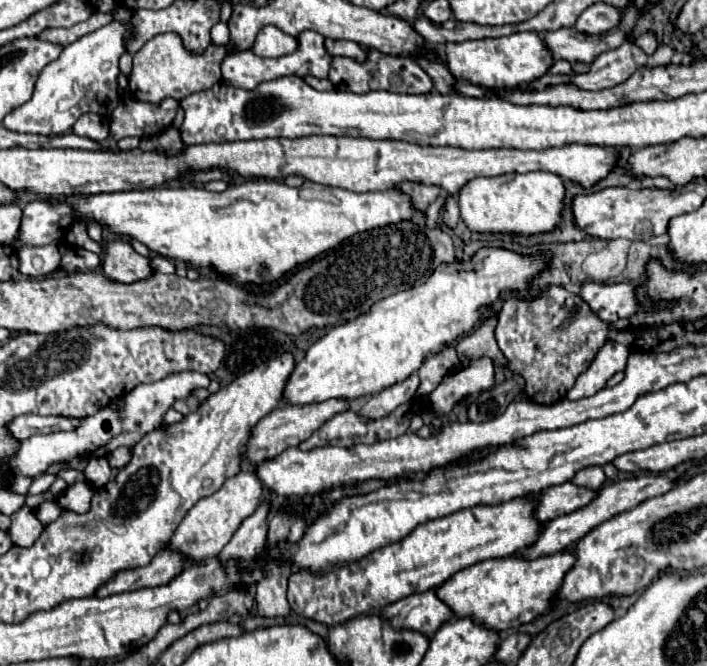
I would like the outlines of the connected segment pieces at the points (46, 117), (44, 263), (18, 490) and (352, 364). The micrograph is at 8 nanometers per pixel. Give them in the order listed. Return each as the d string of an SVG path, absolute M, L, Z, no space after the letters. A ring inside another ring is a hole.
M115 20L65 46L61 56L49 62L39 74L31 100L11 110L5 116L3 126L13 132L57 136L71 130L75 120L85 112L109 118L111 112L121 104L121 96L117 92L119 58L127 52L127 40L131 36L133 36L133 24ZM67 102L71 102L73 106L69 106Z
M51 242L47 246L23 244L17 250L19 272L29 278L39 278L39 276L47 276L51 272L57 272L61 266L61 258L63 258L59 246L61 246L59 242Z
M17 476L17 478L11 482L9 490L11 490L11 492L15 492L15 494L27 494L27 492L29 492L29 486L31 486L31 478Z
M491 248L489 256L471 270L459 270L455 264L439 266L425 284L375 302L365 314L331 328L319 338L291 372L283 402L289 406L319 404L331 398L355 402L359 396L367 398L403 382L429 356L469 332L501 292L523 290L543 266L543 256L523 258L503 248Z

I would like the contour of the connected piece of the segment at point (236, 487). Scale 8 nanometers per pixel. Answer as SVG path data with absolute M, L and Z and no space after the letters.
M241 470L239 474L227 478L225 484L219 488L219 492L199 500L199 504L195 504L187 512L187 516L183 518L183 522L179 524L179 528L175 530L175 534L169 542L171 548L183 552L187 558L191 558L195 562L205 562L205 560L217 558L219 552L225 548L225 544L235 534L235 530L239 528L239 524L259 508L261 500L263 500L261 480L257 478L257 474L253 470Z

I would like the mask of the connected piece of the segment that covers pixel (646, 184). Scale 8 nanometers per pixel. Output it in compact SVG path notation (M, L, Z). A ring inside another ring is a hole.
M657 176L657 178L641 178L641 184L639 186L641 188L667 188L667 190L675 188L675 184L671 180L667 180L667 178L663 178L663 176Z

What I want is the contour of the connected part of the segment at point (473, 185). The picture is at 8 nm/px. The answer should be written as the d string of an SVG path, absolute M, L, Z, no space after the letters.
M551 172L503 174L495 178L475 178L459 192L461 218L471 232L479 234L521 234L535 236L553 232L563 218L565 186Z

